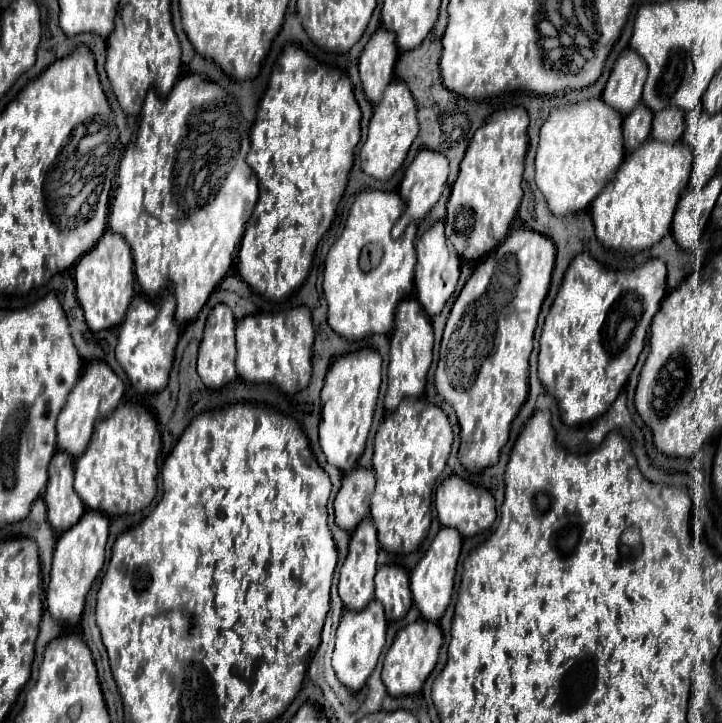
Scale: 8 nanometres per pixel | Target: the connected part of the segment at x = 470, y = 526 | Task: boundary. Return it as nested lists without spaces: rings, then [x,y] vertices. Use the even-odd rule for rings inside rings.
[[[458,475],[446,477],[442,481],[442,485],[436,489],[436,511],[438,511],[440,523],[458,529],[462,533],[462,537],[472,537],[480,531],[490,529],[494,519],[496,519],[492,493],[484,487],[478,487],[462,477],[458,477]]]

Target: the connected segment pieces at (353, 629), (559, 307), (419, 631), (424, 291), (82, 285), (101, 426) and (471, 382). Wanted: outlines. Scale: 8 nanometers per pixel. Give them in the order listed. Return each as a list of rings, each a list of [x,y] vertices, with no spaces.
[[[370,601],[362,611],[344,611],[336,629],[336,647],[332,655],[332,667],[338,679],[352,691],[360,691],[376,667],[386,637],[386,617],[378,601]]]
[[[580,253],[572,259],[560,291],[544,321],[538,355],[538,377],[548,393],[556,397],[564,423],[576,425],[596,419],[608,411],[644,349],[650,321],[660,309],[664,291],[666,265],[660,259],[648,259],[646,263],[626,271],[606,269],[588,253]]]
[[[418,619],[410,625],[406,625],[404,629],[400,629],[394,637],[392,647],[388,649],[388,653],[384,657],[382,681],[388,689],[388,693],[394,697],[418,693],[422,689],[424,681],[428,679],[428,675],[432,673],[432,669],[436,667],[440,647],[442,647],[442,631],[436,623],[430,623],[426,619]]]
[[[436,221],[428,231],[422,233],[422,237],[416,241],[416,253],[418,253],[418,263],[416,263],[416,271],[414,271],[416,299],[422,303],[424,311],[430,317],[434,317],[442,311],[444,303],[456,291],[456,283],[458,283],[458,275],[460,275],[460,257],[454,251],[452,243],[446,241],[442,221]]]
[[[106,229],[100,241],[76,263],[74,281],[78,303],[84,309],[86,325],[90,329],[102,331],[120,325],[130,305],[130,299],[134,297],[134,265],[130,245],[122,239],[122,235],[114,233],[112,229]]]
[[[124,401],[110,415],[98,419],[86,451],[74,465],[74,489],[84,505],[108,515],[134,513],[148,507],[156,495],[160,437],[154,415],[138,403]]]
[[[516,227],[508,237],[474,267],[470,279],[456,297],[450,317],[446,321],[440,361],[436,367],[436,391],[454,407],[460,423],[460,461],[462,465],[478,473],[484,467],[496,465],[500,449],[508,441],[510,423],[528,395],[528,357],[532,353],[532,337],[542,301],[548,293],[550,275],[554,267],[556,247],[538,231],[528,227]]]

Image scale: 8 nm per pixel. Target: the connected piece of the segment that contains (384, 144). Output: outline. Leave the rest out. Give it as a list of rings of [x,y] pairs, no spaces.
[[[394,79],[386,87],[382,101],[374,105],[374,113],[368,123],[368,137],[360,149],[362,171],[376,179],[390,179],[404,163],[406,153],[416,135],[418,135],[418,123],[416,123],[416,105],[412,93],[404,81]]]

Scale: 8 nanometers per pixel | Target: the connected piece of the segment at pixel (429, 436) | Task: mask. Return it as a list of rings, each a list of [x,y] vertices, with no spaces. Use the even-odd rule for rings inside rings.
[[[426,397],[404,399],[396,411],[392,411],[380,423],[374,437],[374,473],[376,473],[376,491],[372,495],[370,515],[374,519],[378,541],[390,553],[412,553],[418,549],[422,539],[430,529],[430,505],[432,505],[432,489],[436,479],[446,467],[448,455],[452,449],[452,427],[446,413],[430,403]]]

